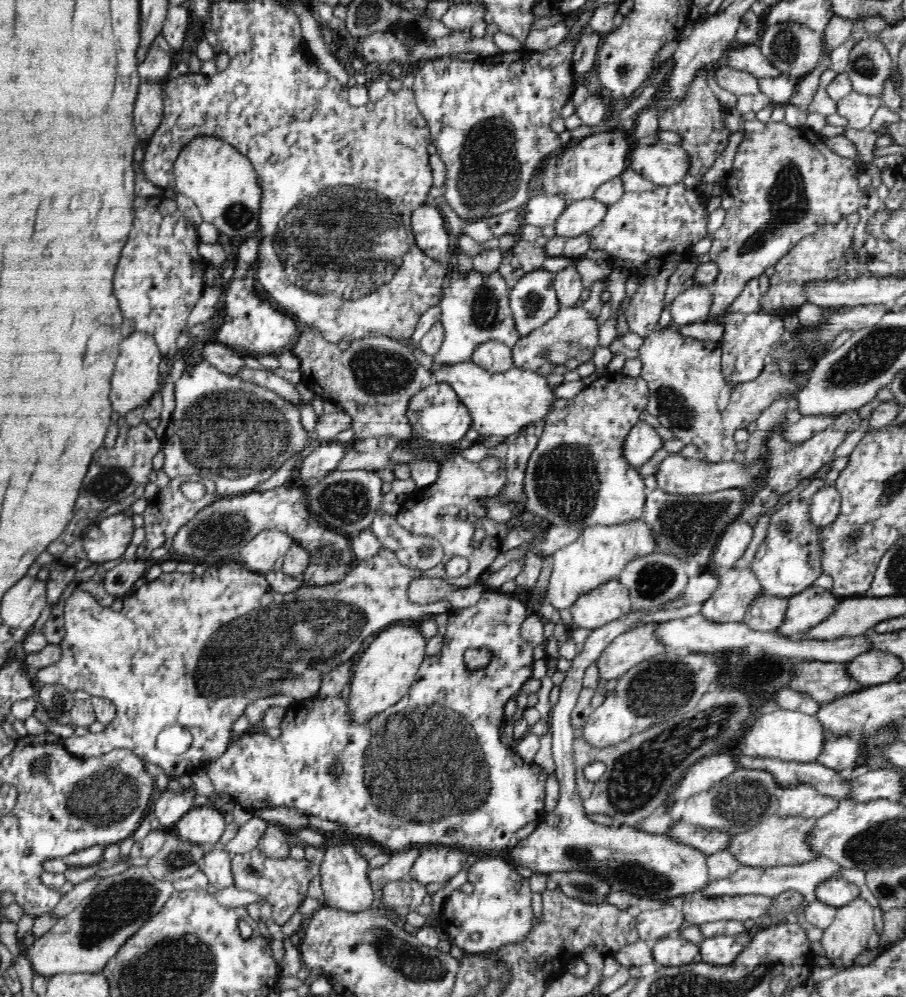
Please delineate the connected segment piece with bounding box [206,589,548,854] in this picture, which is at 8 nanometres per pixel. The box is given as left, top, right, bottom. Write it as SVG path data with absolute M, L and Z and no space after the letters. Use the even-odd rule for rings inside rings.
M487 589L482 598L474 605L463 609L452 609L448 613L448 628L444 638L444 646L439 653L433 656L427 656L420 665L413 685L409 688L409 694L403 696L394 706L378 712L364 724L355 724L351 720L347 702L337 696L330 698L311 697L304 700L294 701L287 707L282 724L280 724L281 735L278 738L272 738L267 733L252 733L248 731L235 742L229 743L228 750L222 753L222 756L216 758L208 764L207 775L210 777L216 793L226 793L232 800L240 805L244 810L255 812L262 808L286 807L301 810L305 815L316 816L322 820L332 820L339 822L352 834L358 834L367 838L369 842L386 847L392 852L404 851L407 849L426 849L436 846L455 847L462 851L472 847L477 852L487 853L495 849L500 850L502 847L511 847L517 840L514 836L517 830L526 826L532 820L540 820L544 814L545 802L545 784L548 776L542 771L542 768L533 761L524 760L516 751L508 748L502 743L501 724L504 720L504 705L526 680L533 676L534 658L532 650L534 647L531 643L522 639L521 629L524 620L530 614L520 599L511 597L500 591ZM468 649L488 649L492 653L490 664L484 668L470 670L464 660L464 652ZM332 764L341 764L342 772L331 772Z

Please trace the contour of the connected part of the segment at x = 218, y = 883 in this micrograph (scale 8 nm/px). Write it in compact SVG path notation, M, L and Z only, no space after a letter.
M206 847L198 870L208 877L211 890L228 888L234 885L231 858L232 856L225 850L216 851Z

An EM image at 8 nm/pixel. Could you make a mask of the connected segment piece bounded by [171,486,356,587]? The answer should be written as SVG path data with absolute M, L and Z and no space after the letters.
M279 487L264 493L250 491L238 497L222 498L198 512L180 528L173 541L173 551L196 558L223 557L238 554L260 532L278 530L290 536L310 553L310 564L299 577L305 586L324 587L342 581L355 566L349 536L325 526L307 507L306 488Z

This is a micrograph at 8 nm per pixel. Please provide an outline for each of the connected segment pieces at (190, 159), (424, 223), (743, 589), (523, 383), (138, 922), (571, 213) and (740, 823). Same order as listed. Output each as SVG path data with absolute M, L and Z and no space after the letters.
M196 136L174 162L177 192L191 198L204 222L214 224L220 235L252 237L258 232L262 189L251 160L216 136Z
M420 205L411 214L411 227L414 233L415 243L431 259L439 260L441 263L447 263L450 260L450 238L445 226L445 217L437 205Z
M750 568L728 569L719 577L718 588L703 602L699 613L712 623L743 622L749 602L762 589L760 581Z
M458 362L452 366L440 366L432 370L433 380L450 384L458 398L466 405L472 417L472 428L484 436L506 436L513 438L524 426L536 426L545 420L556 400L554 389L548 385L546 377L516 367L506 372L490 372L468 362Z
M131 866L120 874L106 876L94 888L94 892L70 913L63 916L49 931L36 937L28 947L26 956L32 964L35 974L52 977L67 973L99 973L108 961L121 949L121 946L154 915L162 910L170 898L174 887L169 880L156 880L146 866Z
M594 197L570 202L554 222L555 234L566 240L588 234L604 220L607 207Z
M738 768L707 791L689 796L684 818L704 828L724 831L731 836L737 835L749 831L769 816L776 815L782 793L783 786L776 783L772 774L762 770Z

